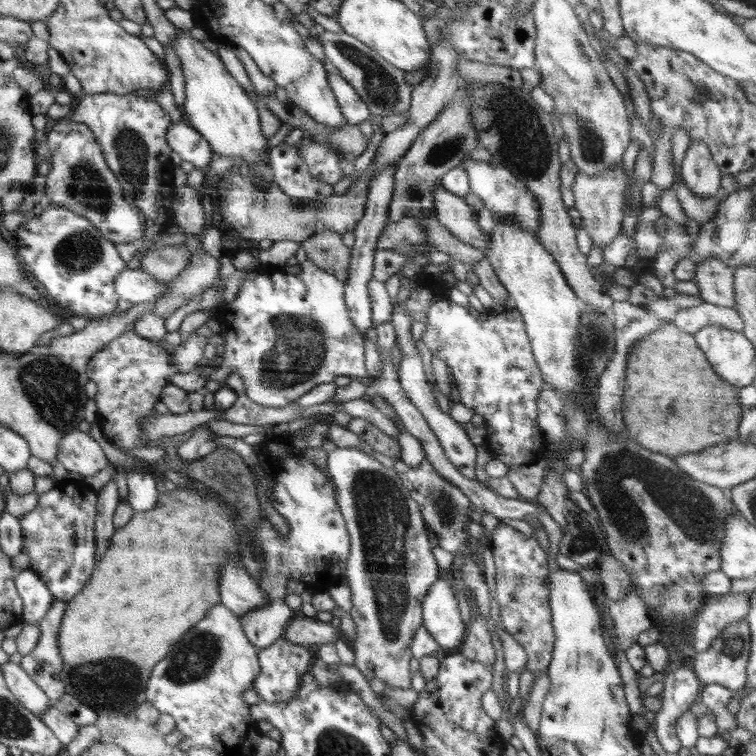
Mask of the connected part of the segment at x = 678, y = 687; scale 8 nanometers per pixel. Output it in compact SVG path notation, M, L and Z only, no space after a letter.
M682 665L664 677L663 706L656 713L656 737L664 752L676 754L681 743L675 730L676 720L698 702L702 685L694 670Z

